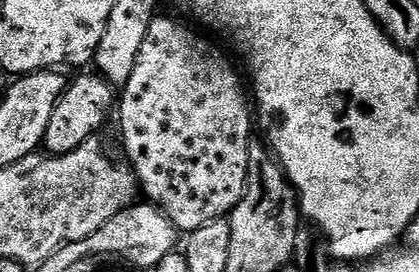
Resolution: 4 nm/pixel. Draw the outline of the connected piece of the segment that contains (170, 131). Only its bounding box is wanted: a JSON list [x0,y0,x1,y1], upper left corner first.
[116,17,252,233]

